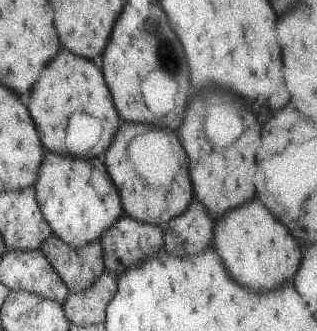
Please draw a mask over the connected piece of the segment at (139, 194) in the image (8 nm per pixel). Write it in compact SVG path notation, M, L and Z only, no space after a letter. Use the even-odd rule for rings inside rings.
M121 121L115 130L112 142L100 156L105 171L117 188L122 211L133 220L165 229L167 222L181 215L193 199L186 153L179 143L177 133L170 129L155 129L154 125L133 125ZM145 133L161 133L163 155L153 155L153 163L141 163L139 151L129 151L129 145Z

